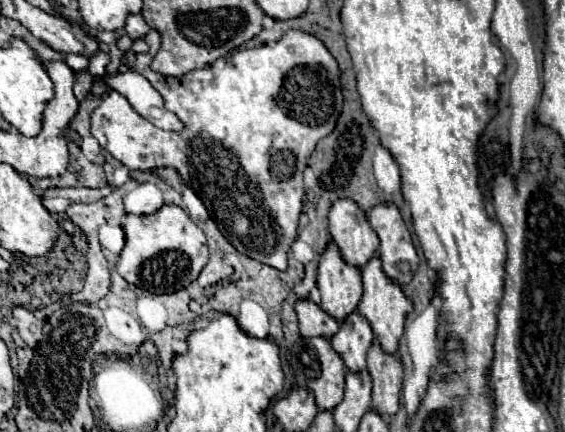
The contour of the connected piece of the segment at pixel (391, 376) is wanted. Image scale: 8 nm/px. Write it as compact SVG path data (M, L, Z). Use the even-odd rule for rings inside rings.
M373 342L367 356L367 370L373 378L373 408L379 414L395 414L403 382L403 364L399 354L389 354L379 342Z

